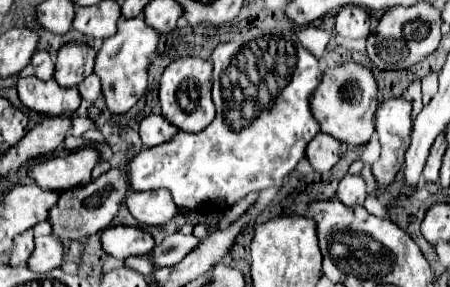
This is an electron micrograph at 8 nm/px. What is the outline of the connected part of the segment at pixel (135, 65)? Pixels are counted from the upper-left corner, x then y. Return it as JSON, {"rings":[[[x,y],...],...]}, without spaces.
{"rings":[[[141,17],[135,19],[119,19],[117,33],[103,41],[97,57],[93,73],[101,81],[105,105],[111,113],[127,113],[147,91],[147,71],[151,65],[151,55],[157,49],[159,33],[145,25]]]}

